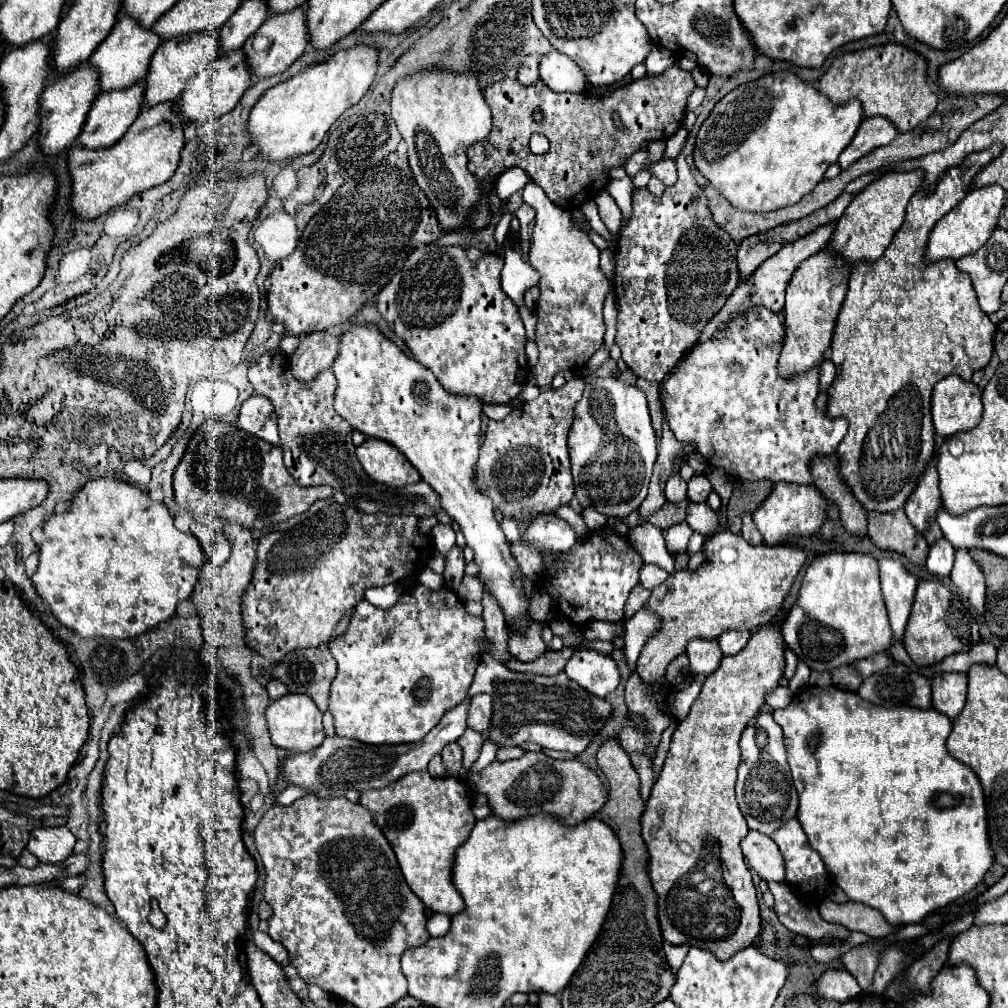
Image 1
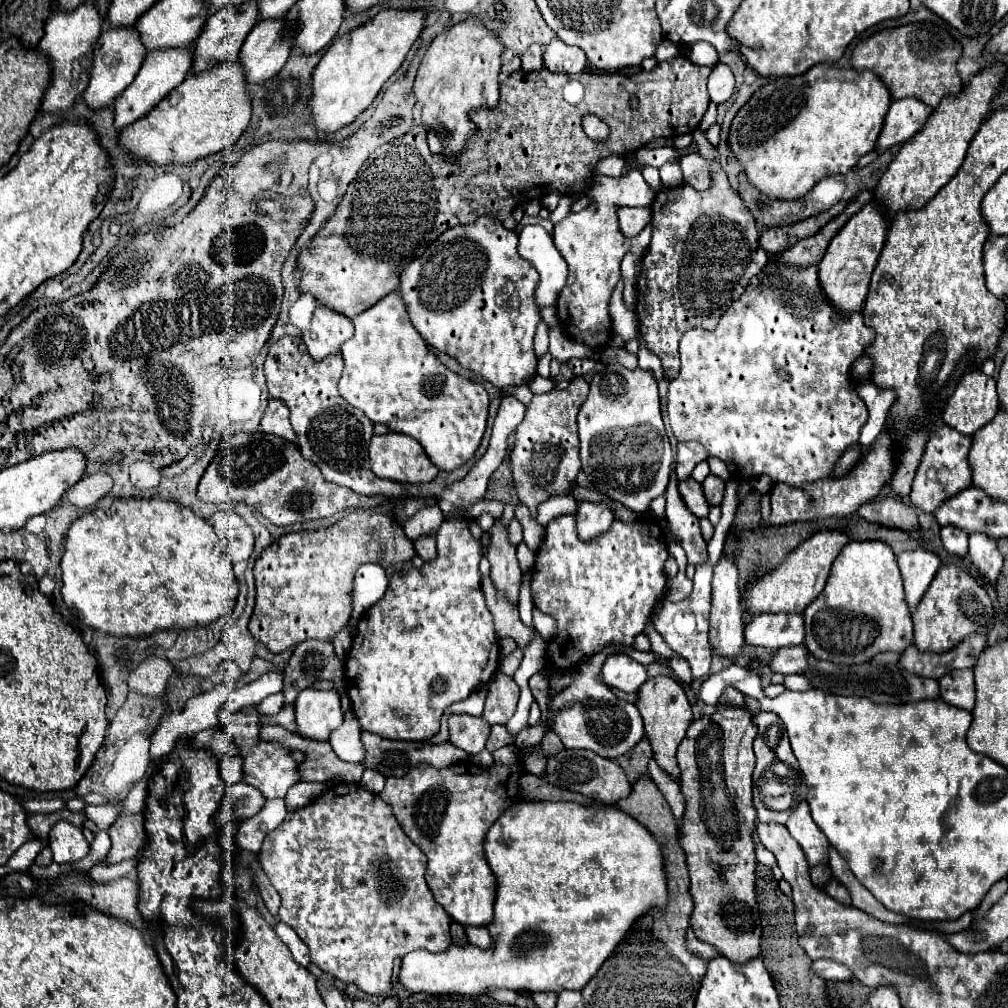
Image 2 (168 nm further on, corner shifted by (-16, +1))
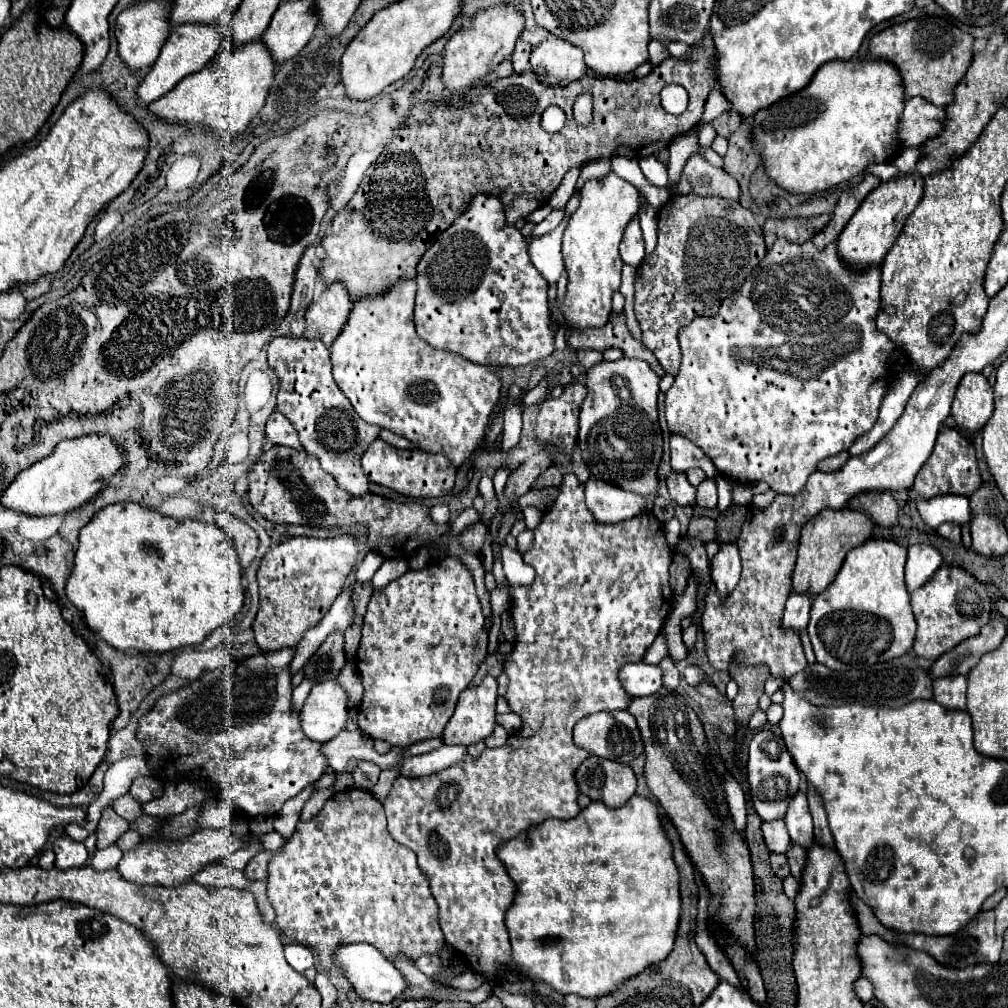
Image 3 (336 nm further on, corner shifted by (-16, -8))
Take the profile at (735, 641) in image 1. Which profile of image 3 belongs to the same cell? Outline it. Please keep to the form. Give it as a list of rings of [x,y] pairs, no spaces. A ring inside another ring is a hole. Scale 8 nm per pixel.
[[[792,592],[788,602],[786,602],[786,610],[784,610],[784,618],[782,618],[782,626],[790,628],[790,630],[804,630],[808,626],[808,612],[810,612],[810,604],[812,598],[810,594],[802,594],[802,592]]]

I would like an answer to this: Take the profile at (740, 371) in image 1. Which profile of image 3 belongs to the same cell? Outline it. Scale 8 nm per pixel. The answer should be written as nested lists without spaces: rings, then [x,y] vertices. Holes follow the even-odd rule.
[[[778,238],[774,246],[766,252],[764,262],[760,262],[760,266],[756,266],[756,270],[752,270],[752,274],[746,278],[744,286],[736,294],[724,298],[716,316],[698,314],[692,320],[692,324],[680,328],[678,340],[682,350],[682,364],[672,388],[666,392],[666,414],[668,414],[670,432],[682,434],[692,444],[700,446],[704,454],[714,462],[718,472],[734,478],[740,484],[766,482],[778,494],[798,494],[806,484],[808,476],[816,472],[820,460],[848,450],[852,442],[864,432],[868,432],[878,420],[878,408],[890,388],[886,378],[888,356],[896,350],[896,344],[886,334],[876,330],[874,322],[878,310],[880,310],[880,266],[874,266],[872,270],[864,270],[864,274],[852,274],[852,270],[848,270],[848,266],[840,262],[840,256],[836,254],[836,242],[832,242],[832,246],[826,246],[824,250],[816,250],[812,246],[812,240],[804,244],[792,244],[786,238]]]

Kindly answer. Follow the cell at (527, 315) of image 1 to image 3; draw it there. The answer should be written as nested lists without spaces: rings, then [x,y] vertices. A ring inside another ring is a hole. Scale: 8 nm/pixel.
[[[586,349],[577,351],[577,360],[586,370],[592,368],[594,364],[602,362],[602,354],[596,350]]]

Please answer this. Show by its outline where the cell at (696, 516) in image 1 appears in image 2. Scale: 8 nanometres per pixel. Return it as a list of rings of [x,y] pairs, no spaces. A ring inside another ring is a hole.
[[[686,479],[686,481],[680,481],[680,495],[686,503],[686,507],[700,519],[706,519],[708,513],[710,513],[710,505],[702,493],[702,485],[694,479]]]

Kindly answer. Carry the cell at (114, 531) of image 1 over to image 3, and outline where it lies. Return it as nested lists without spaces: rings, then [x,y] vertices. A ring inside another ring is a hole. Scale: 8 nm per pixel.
[[[122,502],[122,504],[112,504],[112,506],[102,508],[92,518],[92,522],[88,522],[80,530],[80,536],[82,538],[80,538],[80,546],[76,550],[72,574],[70,574],[68,584],[66,584],[66,594],[68,594],[68,600],[84,614],[86,624],[116,650],[122,650],[122,652],[138,650],[138,652],[164,654],[164,652],[170,652],[170,650],[176,650],[176,648],[182,648],[182,646],[200,644],[214,628],[218,628],[226,620],[234,618],[244,604],[244,588],[242,588],[242,582],[240,582],[242,580],[242,566],[240,566],[240,560],[238,560],[236,548],[232,546],[232,540],[216,524],[204,524],[204,522],[190,520],[190,518],[184,518],[184,520],[168,518],[168,516],[160,514],[158,510],[146,508],[138,502]]]

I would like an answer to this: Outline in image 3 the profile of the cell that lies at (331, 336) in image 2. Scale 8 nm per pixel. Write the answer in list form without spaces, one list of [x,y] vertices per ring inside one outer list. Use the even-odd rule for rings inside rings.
[[[328,284],[318,302],[312,302],[306,308],[306,338],[320,338],[326,346],[334,342],[340,334],[348,314],[352,310],[350,294],[344,284]]]

